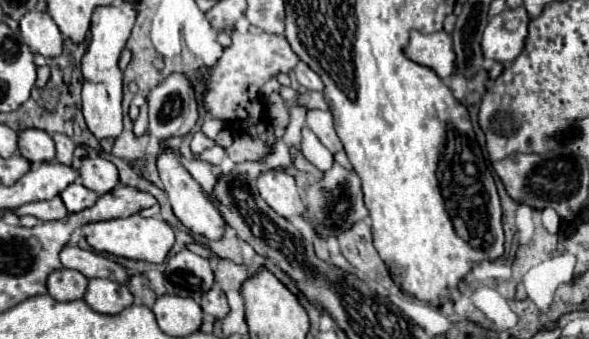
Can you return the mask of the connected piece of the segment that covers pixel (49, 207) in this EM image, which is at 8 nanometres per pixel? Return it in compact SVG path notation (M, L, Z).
M56 196L54 200L46 200L46 202L30 202L26 206L20 206L16 210L18 216L34 216L42 222L50 222L50 220L62 220L68 216L68 210L64 206L64 202L60 200L60 196Z

